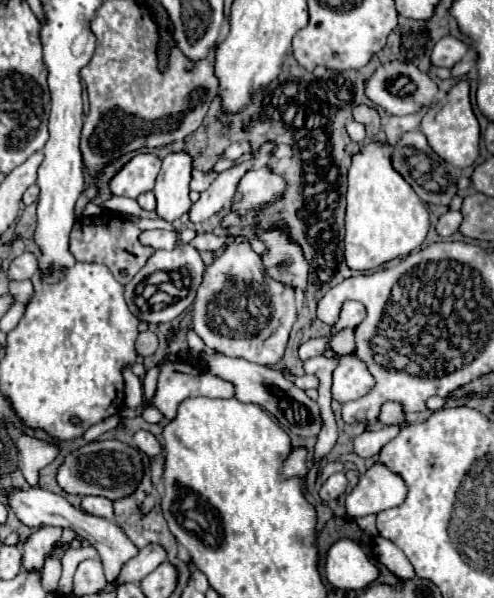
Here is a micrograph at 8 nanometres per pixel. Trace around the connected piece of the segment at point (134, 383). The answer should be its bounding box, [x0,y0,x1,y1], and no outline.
[123,365,143,409]

